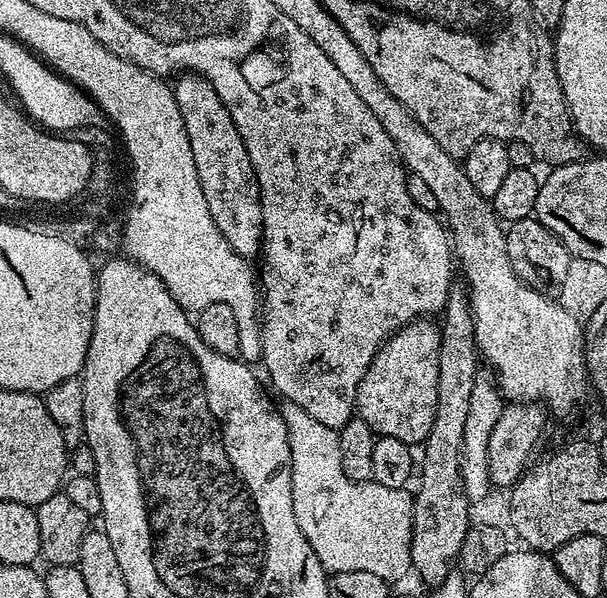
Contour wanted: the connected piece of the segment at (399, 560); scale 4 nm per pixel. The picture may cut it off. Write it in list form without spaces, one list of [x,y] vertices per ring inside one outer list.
[[[284,406],[279,409],[280,417],[286,422],[286,434],[290,442],[290,458],[292,459],[292,501],[294,502],[294,518],[298,518],[298,526],[304,535],[304,541],[314,550],[314,554],[318,554],[318,562],[323,566],[325,573],[333,572],[349,572],[350,570],[366,570],[366,574],[378,574],[378,578],[395,582],[400,580],[408,572],[411,573],[412,555],[410,554],[410,542],[412,541],[413,532],[413,502],[415,497],[409,489],[398,487],[382,487],[377,485],[371,488],[372,484],[369,480],[351,480],[346,478],[346,474],[342,474],[342,466],[340,465],[340,434],[339,431],[330,426],[322,426],[322,422],[317,422],[315,418],[310,418],[310,414],[306,414],[306,410],[301,408],[293,408]]]

